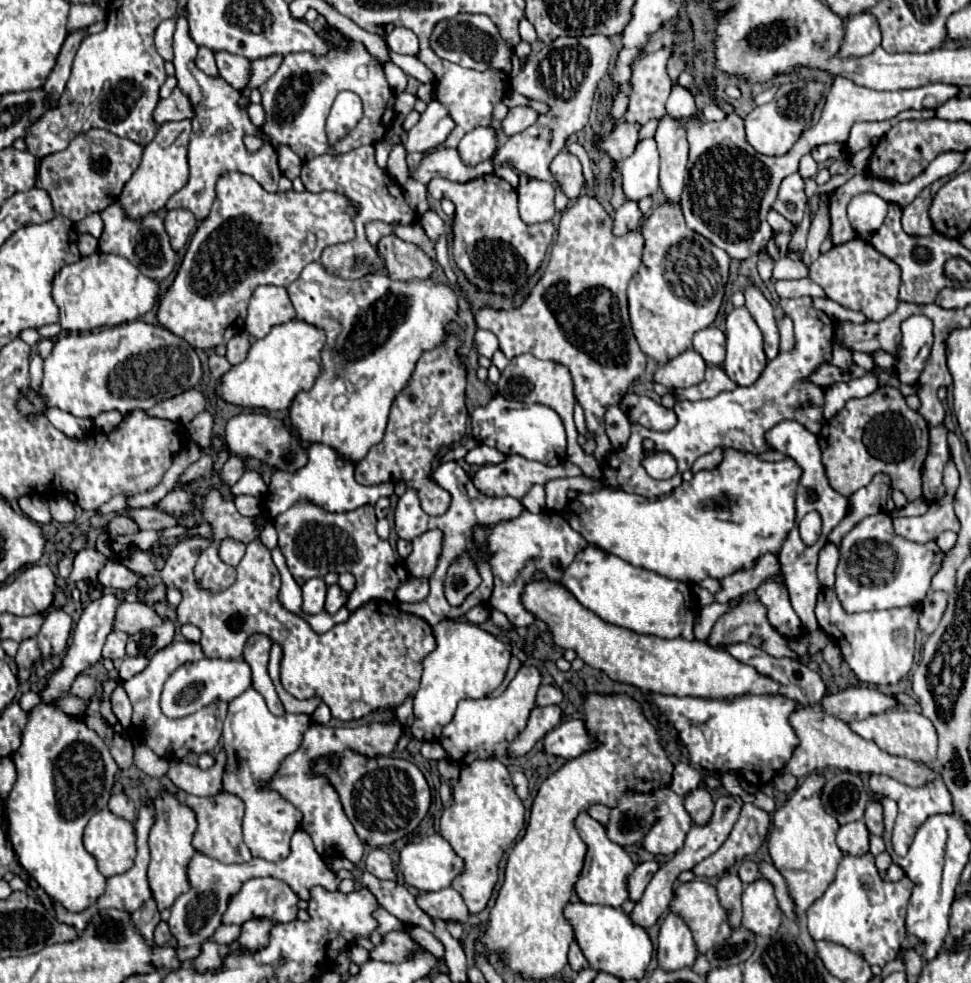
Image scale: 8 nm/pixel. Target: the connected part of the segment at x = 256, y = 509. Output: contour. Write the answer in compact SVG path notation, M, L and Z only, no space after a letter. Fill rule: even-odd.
M236 496L234 504L242 516L256 516L262 512L262 502L254 496Z

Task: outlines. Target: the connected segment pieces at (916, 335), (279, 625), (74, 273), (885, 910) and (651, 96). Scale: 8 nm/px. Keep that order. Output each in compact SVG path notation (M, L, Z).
M924 314L910 316L902 322L902 346L896 354L896 376L902 384L914 386L918 382L934 344L932 328L932 320Z
M200 536L178 540L162 570L157 570L150 554L142 550L136 550L121 560L136 574L159 576L168 588L176 586L182 592L180 608L176 608L178 622L190 622L202 630L200 646L208 658L240 658L248 636L262 632L284 650L280 664L284 690L299 700L318 696L338 720L362 718L372 710L396 708L408 694L416 692L422 674L422 660L436 648L436 638L426 620L402 612L392 602L372 600L354 610L346 622L336 624L330 632L316 634L304 618L288 612L280 604L280 574L272 562L270 550L260 538L246 544L246 554L236 568L236 582L230 588L222 592L200 588L194 580L194 566L211 543L212 540Z
M102 252L64 266L60 274L54 276L52 290L54 302L60 306L60 326L69 332L84 332L138 320L154 308L158 294L158 280L142 274L128 258Z
M844 854L834 882L806 912L808 932L814 940L830 940L836 944L844 944L846 948L860 952L870 964L884 966L886 962L898 956L902 948L902 940L906 938L904 920L906 920L906 906L908 906L910 894L912 894L912 882L908 878L902 878L900 882L886 882L884 878L880 878L872 854L864 854L864 856Z
M662 48L632 64L628 108L622 116L624 122L644 126L648 120L664 116L664 104L670 96L670 78L666 74L670 52L670 48Z

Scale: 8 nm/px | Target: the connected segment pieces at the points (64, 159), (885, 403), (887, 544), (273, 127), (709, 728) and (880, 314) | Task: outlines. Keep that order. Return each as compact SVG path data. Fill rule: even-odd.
M88 130L78 134L64 152L56 152L52 156L42 158L36 186L44 188L54 204L54 212L72 222L80 222L92 212L102 212L110 204L114 204L130 180L134 170L138 168L142 158L142 146L120 138L108 130Z
M880 386L866 398L848 400L846 406L824 424L818 442L828 482L842 496L852 496L856 490L870 484L872 476L878 472L888 474L892 488L904 492L910 502L922 496L922 466L930 448L928 422L908 408L898 388Z
M880 512L876 516L864 518L848 536L844 536L840 544L840 562L836 568L836 596L842 604L842 608L848 614L854 612L868 612L868 610L880 610L880 608L904 608L904 606L918 606L926 592L930 590L932 576L940 570L944 552L938 548L936 542L912 542L902 536L898 536L892 528L892 520L886 512Z
M354 42L348 52L344 52L344 48L332 48L328 56L320 58L308 56L308 52L288 54L278 72L260 86L260 94L266 110L266 124L262 126L264 134L270 136L274 146L290 146L304 162L324 152L350 152L364 144L376 144L386 136L396 116L396 96L384 78L382 64L358 42ZM342 90L354 90L362 98L364 116L354 130L350 130L334 148L330 148L324 134L324 124L336 94Z
M648 694L654 702L660 718L672 722L672 736L688 752L694 764L706 770L738 770L748 782L762 786L766 784L786 760L792 756L798 740L788 724L788 712L796 708L790 700L776 696L754 696L742 694L732 700L706 700L706 698L678 698Z
M860 238L834 246L826 254L820 254L820 258L810 264L810 278L824 288L830 300L842 304L844 308L866 314L866 318L872 322L880 322L886 316L890 316L900 302L900 268L884 254L876 252L872 244Z

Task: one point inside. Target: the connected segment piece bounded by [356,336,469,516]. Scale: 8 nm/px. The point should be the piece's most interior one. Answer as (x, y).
(430, 413)

